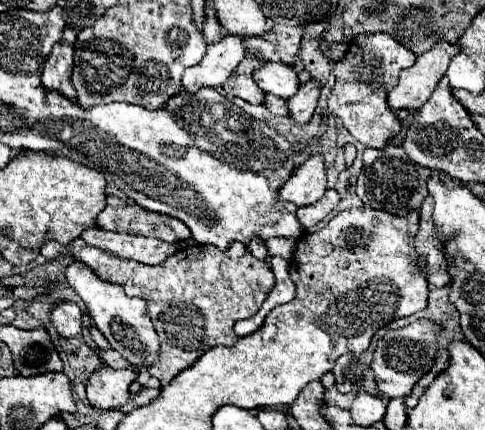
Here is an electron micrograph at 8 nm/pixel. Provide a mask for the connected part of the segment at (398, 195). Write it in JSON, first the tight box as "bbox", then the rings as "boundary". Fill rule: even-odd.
{"bbox":[356,146,430,216],"boundary":[[[386,146],[382,150],[366,148],[362,156],[366,168],[358,174],[356,192],[366,206],[374,210],[384,210],[394,216],[406,216],[408,212],[422,206],[424,198],[428,196],[426,180],[430,178],[430,170],[412,162],[402,146]]]}

